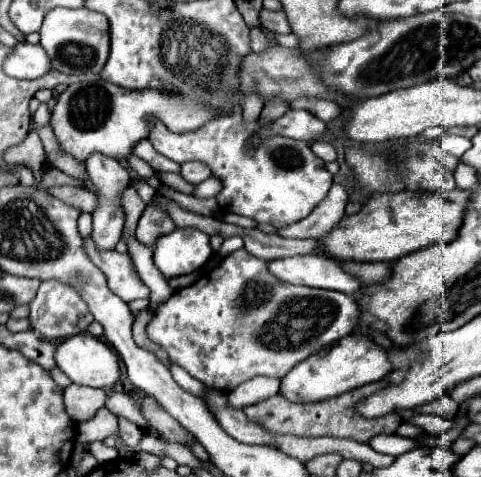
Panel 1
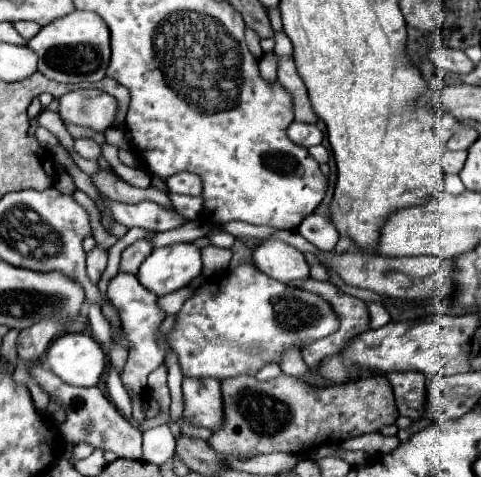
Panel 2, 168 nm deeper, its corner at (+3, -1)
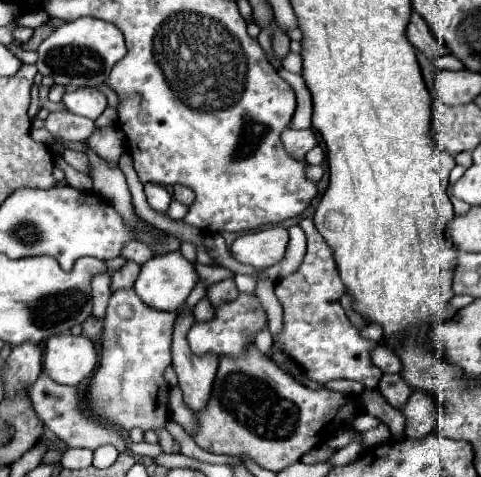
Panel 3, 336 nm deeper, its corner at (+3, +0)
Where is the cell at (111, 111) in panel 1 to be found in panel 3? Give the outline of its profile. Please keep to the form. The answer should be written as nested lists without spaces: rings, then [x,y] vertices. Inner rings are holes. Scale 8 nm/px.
[[[79,88],[75,92],[67,92],[63,96],[63,104],[73,114],[95,120],[107,108],[107,98],[97,88]]]

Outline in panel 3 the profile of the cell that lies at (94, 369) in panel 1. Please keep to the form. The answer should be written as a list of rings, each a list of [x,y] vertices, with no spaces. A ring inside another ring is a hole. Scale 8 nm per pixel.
[[[51,336],[43,344],[43,372],[57,384],[77,386],[97,366],[97,350],[85,336]]]

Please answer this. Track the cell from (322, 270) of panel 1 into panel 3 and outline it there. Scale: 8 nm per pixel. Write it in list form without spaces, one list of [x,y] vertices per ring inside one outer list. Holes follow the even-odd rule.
[[[267,226],[263,230],[247,232],[231,244],[231,256],[241,264],[251,264],[255,268],[269,268],[277,264],[287,248],[287,228]]]

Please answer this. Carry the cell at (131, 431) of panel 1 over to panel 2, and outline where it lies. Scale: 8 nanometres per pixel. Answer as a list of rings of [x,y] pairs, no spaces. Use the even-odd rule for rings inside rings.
[[[35,367],[31,373],[45,387],[49,397],[63,403],[67,411],[67,419],[65,423],[59,425],[59,431],[67,443],[73,443],[73,445],[91,443],[93,447],[109,449],[123,459],[135,459],[135,461],[141,459],[141,431],[129,419],[121,415],[121,411],[103,395],[99,387],[85,389],[85,387],[67,385],[61,379],[57,379],[57,375],[53,375],[49,369],[43,369],[43,367]]]

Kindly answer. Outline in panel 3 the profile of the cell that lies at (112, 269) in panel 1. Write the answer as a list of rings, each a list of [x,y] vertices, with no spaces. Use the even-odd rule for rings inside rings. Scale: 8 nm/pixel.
[[[133,288],[119,290],[111,296],[103,320],[103,336],[101,336],[103,344],[101,344],[99,368],[95,370],[81,400],[85,412],[91,418],[97,418],[97,422],[103,424],[111,424],[121,432],[131,432],[133,428],[141,428],[143,432],[165,428],[165,424],[169,422],[169,384],[165,382],[163,372],[171,364],[173,322],[175,322],[175,314],[151,310],[137,298]]]

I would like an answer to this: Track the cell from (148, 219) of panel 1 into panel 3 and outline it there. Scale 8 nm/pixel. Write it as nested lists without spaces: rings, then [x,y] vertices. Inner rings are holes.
[[[127,262],[121,270],[113,272],[113,276],[111,276],[111,292],[133,288],[137,276],[139,276],[139,266],[135,262]]]

